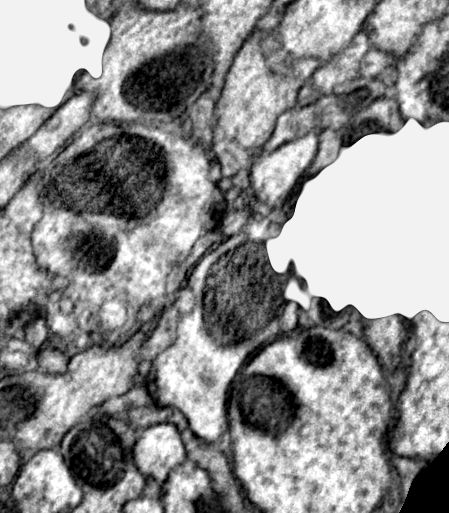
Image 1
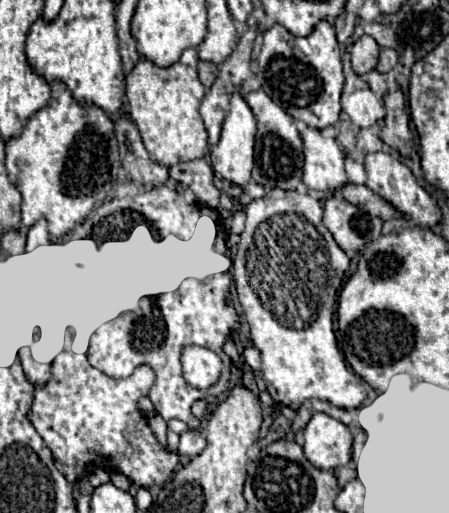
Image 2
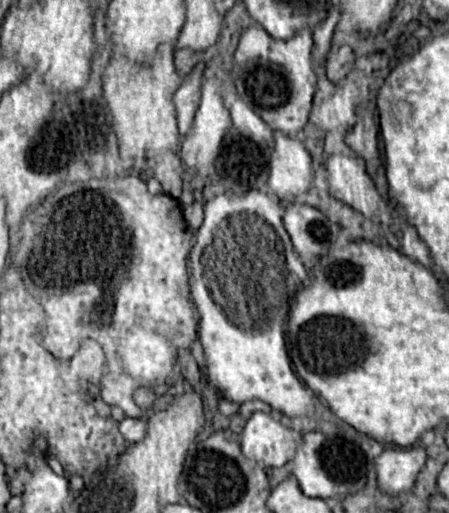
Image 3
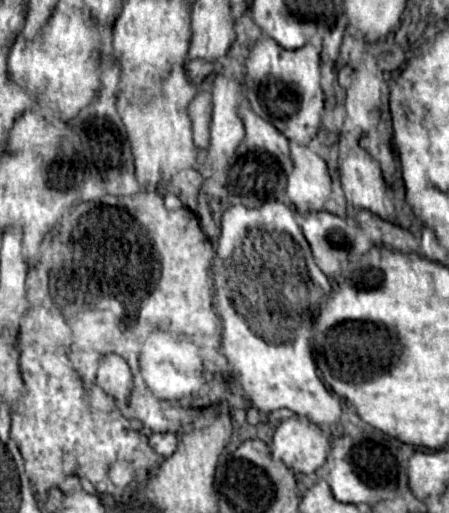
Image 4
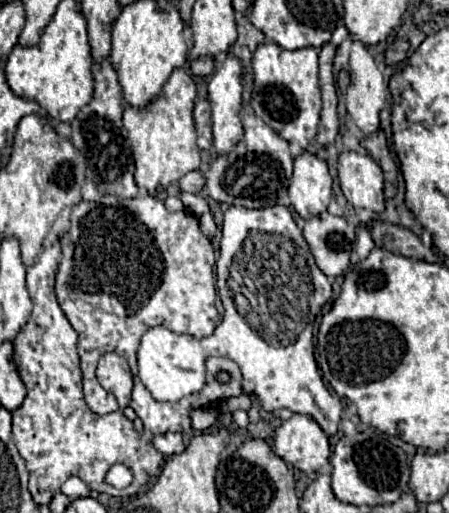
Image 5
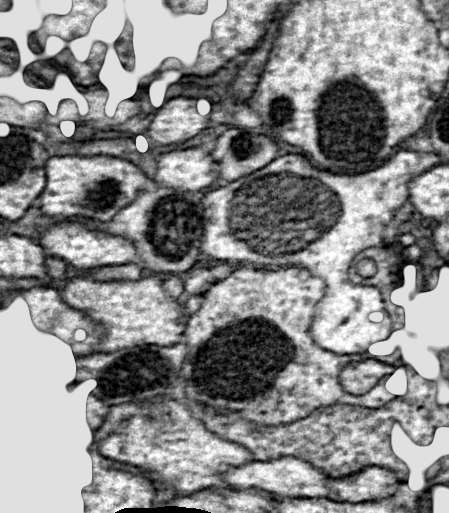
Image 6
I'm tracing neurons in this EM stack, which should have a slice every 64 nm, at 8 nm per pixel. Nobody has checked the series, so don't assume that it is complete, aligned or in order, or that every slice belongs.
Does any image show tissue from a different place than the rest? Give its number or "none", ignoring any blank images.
none

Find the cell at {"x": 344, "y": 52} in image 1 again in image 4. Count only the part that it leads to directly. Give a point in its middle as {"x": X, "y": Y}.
{"x": 211, "y": 27}

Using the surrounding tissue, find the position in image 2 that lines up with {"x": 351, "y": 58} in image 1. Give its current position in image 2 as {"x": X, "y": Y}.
{"x": 216, "y": 19}

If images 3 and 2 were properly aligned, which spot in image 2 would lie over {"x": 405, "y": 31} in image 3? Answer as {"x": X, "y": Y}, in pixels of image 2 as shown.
{"x": 426, "y": 18}

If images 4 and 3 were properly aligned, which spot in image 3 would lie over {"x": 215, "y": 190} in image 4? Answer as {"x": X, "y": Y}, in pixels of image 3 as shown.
{"x": 199, "y": 179}

